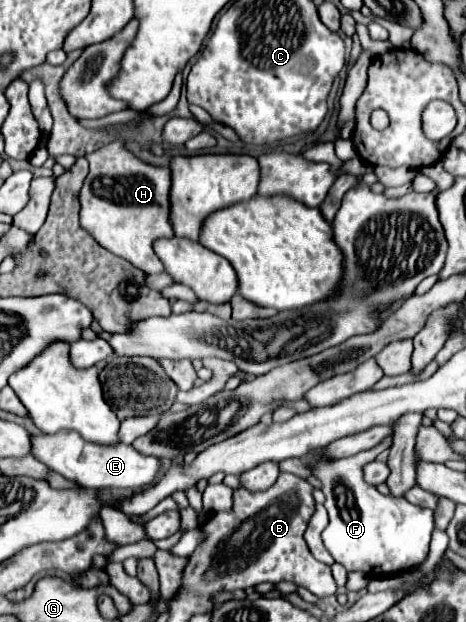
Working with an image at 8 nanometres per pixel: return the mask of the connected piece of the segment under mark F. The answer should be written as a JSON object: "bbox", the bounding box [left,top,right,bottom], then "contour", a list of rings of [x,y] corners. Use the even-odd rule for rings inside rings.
{"bbox":[313,434,433,576],"contour":[[[393,434],[388,436],[378,446],[351,458],[343,460],[319,460],[313,470],[313,474],[321,480],[323,484],[323,494],[325,494],[325,508],[329,512],[329,526],[323,530],[323,542],[329,554],[335,558],[335,562],[343,564],[349,572],[359,570],[369,576],[373,574],[397,574],[397,572],[407,572],[411,568],[417,568],[419,564],[425,562],[429,554],[429,542],[431,542],[431,532],[433,532],[433,510],[421,508],[411,504],[405,498],[393,498],[393,496],[383,496],[375,486],[369,486],[363,480],[363,466],[367,462],[373,462],[381,452],[392,446]]]}

